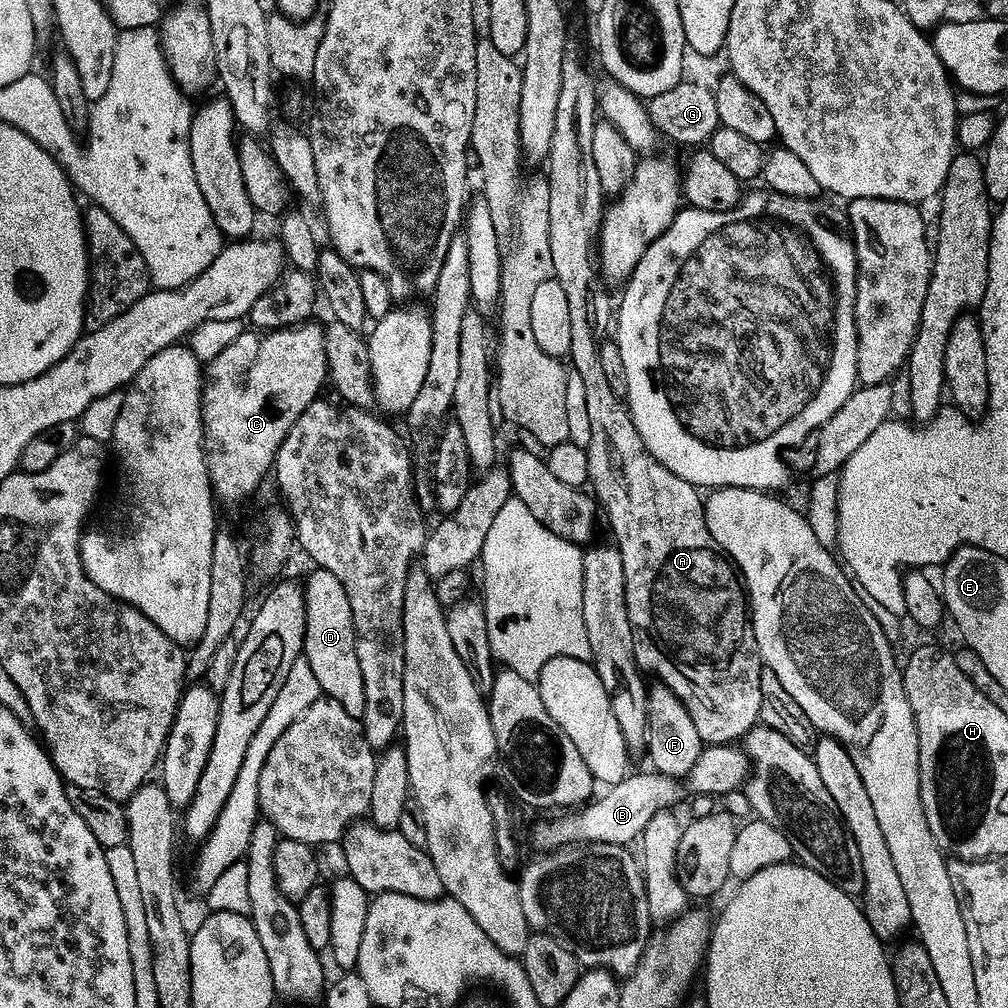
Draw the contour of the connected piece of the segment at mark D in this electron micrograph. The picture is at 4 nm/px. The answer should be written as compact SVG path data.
M313 567L308 581L303 581L304 605L306 606L306 634L304 635L303 656L310 662L310 670L314 670L314 678L318 678L321 693L328 696L346 714L360 718L364 715L366 706L366 690L362 690L362 670L358 667L358 654L356 653L356 631L350 614L350 598L346 598L346 590L342 590L342 582L330 574L330 570Z

